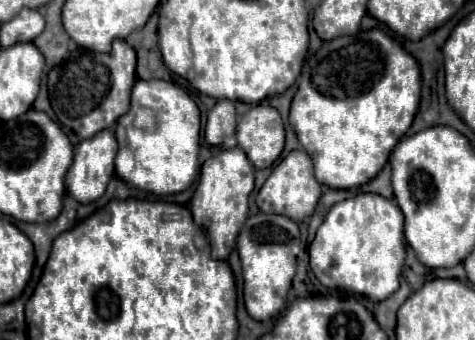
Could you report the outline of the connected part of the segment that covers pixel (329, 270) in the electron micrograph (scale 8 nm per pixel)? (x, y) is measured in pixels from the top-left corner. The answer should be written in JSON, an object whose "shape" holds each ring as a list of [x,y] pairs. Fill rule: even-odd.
{"shape":[[[358,194],[344,202],[338,202],[330,208],[328,216],[320,224],[316,238],[312,240],[310,252],[310,268],[314,276],[328,289],[346,290],[353,295],[362,295],[374,302],[380,302],[394,294],[400,286],[400,272],[406,258],[406,244],[404,244],[404,216],[394,200],[388,200],[380,194]]]}

